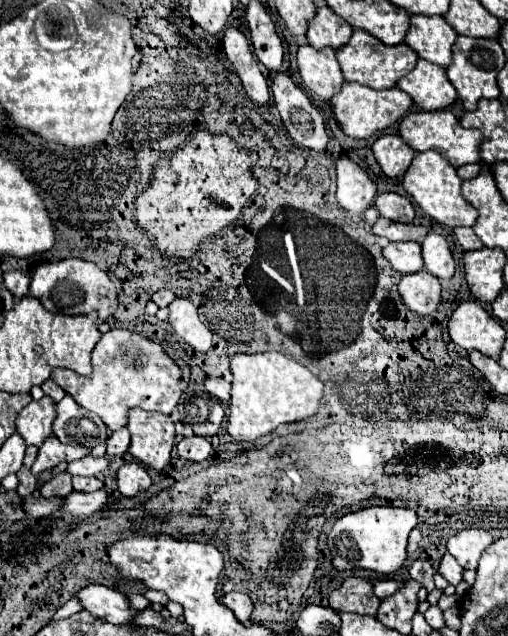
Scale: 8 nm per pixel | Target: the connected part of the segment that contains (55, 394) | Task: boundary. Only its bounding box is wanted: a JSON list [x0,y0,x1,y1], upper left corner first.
[41,379,65,403]

